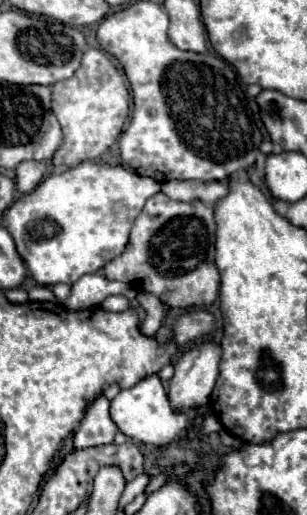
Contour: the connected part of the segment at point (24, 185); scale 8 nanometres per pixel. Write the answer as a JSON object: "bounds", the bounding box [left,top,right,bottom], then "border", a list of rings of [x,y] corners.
{"bounds":[16,160,46,194],"border":[[[26,160],[26,162],[20,162],[16,166],[16,184],[18,184],[18,190],[28,194],[32,192],[38,182],[44,178],[46,174],[46,164],[44,162],[34,162],[34,160]]]}

